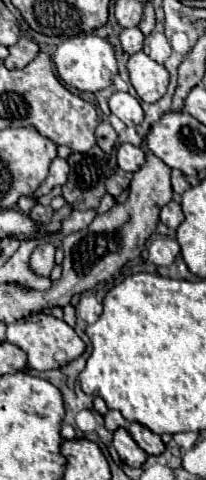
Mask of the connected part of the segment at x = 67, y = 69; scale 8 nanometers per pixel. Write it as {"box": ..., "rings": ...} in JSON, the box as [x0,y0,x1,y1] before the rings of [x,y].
{"box":[52,34,118,92],"rings":[[[80,34],[80,36],[72,36],[72,38],[64,40],[56,48],[56,52],[52,54],[52,60],[56,64],[58,76],[68,86],[72,86],[72,88],[76,88],[80,92],[104,90],[104,88],[108,88],[112,84],[114,76],[118,74],[114,46],[106,38],[100,38],[96,34]]]}

